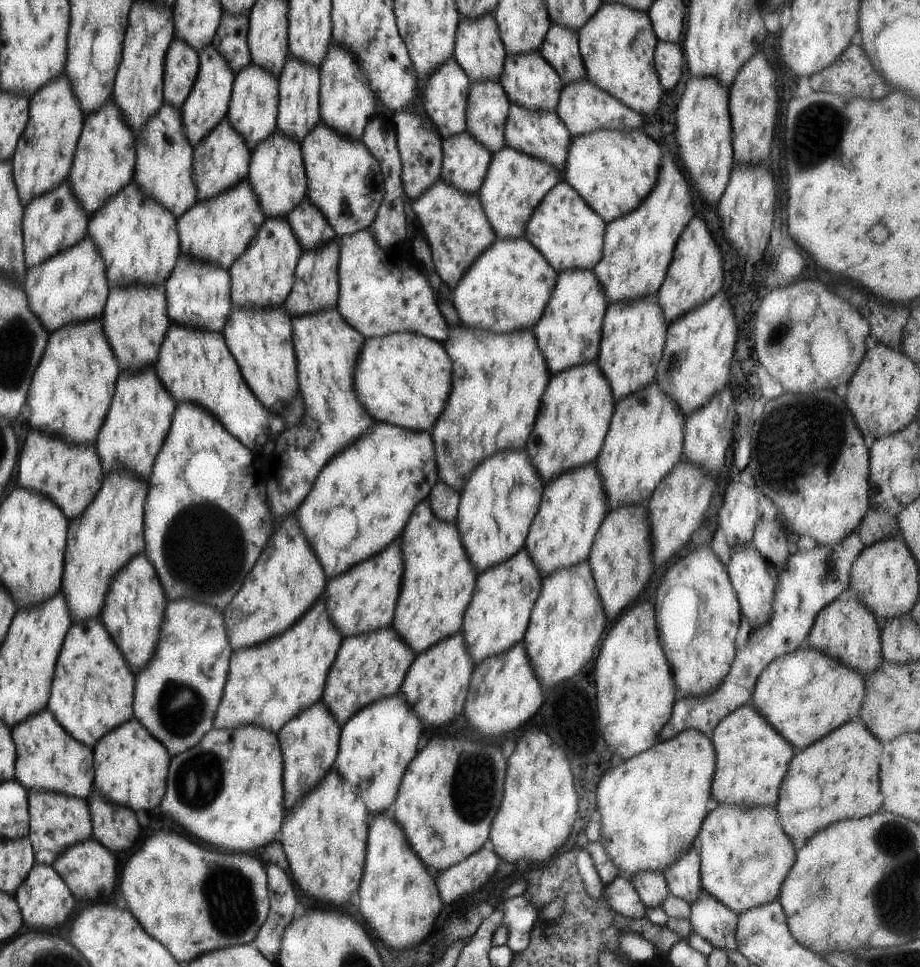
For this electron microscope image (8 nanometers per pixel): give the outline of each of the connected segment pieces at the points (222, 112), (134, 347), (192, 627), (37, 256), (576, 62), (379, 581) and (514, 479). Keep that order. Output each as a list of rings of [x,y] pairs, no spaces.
[[[209,44],[206,48],[197,50],[197,53],[200,68],[196,82],[181,108],[182,132],[186,134],[186,140],[192,148],[198,146],[227,116],[235,78],[230,64],[222,58],[222,54],[216,50],[216,46]]]
[[[112,286],[110,296],[104,308],[104,332],[110,338],[110,344],[120,358],[120,368],[138,370],[144,364],[150,364],[158,358],[160,344],[164,334],[168,332],[170,318],[166,311],[166,287],[144,286]]]
[[[190,598],[170,600],[162,618],[158,648],[150,664],[136,674],[134,716],[176,756],[212,728],[214,712],[222,700],[230,666],[230,640],[224,628],[224,614]]]
[[[66,179],[52,190],[38,196],[32,204],[25,206],[24,214],[24,245],[25,265],[34,268],[58,252],[74,246],[79,240],[84,240],[87,235],[90,216],[78,204],[74,192],[70,192],[69,180]]]
[[[551,22],[550,30],[539,50],[542,58],[558,72],[564,86],[587,79],[585,64],[579,49],[578,34],[579,32],[574,32],[568,26]]]
[[[402,538],[394,540],[388,548],[378,552],[378,556],[370,556],[362,564],[356,564],[342,576],[328,580],[328,612],[334,624],[344,632],[344,636],[370,632],[380,626],[388,626],[394,620],[394,608],[398,600],[398,580],[402,580]]]
[[[502,450],[486,458],[459,493],[460,501],[456,524],[462,534],[466,552],[476,568],[494,568],[518,554],[525,546],[530,525],[542,502],[544,480],[538,476],[526,450]]]

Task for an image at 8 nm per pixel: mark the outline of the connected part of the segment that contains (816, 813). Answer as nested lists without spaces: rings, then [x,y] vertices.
[[[860,718],[842,724],[822,740],[798,752],[790,762],[775,806],[783,831],[794,840],[808,840],[832,822],[876,812],[882,806],[878,790],[878,764],[882,752],[882,744]]]

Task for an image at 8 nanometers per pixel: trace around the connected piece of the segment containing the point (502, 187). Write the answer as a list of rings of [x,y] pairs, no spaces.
[[[508,146],[500,152],[495,152],[478,192],[478,198],[497,238],[525,238],[524,232],[530,216],[558,181],[560,170],[552,164],[546,164],[546,160],[538,160],[530,154],[522,154]]]

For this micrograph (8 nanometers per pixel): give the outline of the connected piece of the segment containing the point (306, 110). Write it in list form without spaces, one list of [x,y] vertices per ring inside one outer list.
[[[288,55],[286,64],[280,72],[278,80],[278,116],[277,129],[282,132],[282,136],[288,136],[290,140],[302,142],[308,132],[318,124],[320,120],[319,111],[319,90],[320,71],[314,64],[304,64],[296,56]]]

